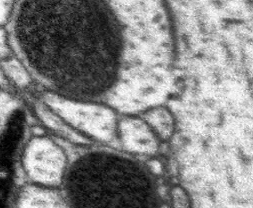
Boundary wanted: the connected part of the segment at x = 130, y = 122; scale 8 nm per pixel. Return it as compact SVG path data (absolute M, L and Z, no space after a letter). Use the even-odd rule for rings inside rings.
M121 116L117 125L117 138L121 140L123 150L129 154L157 158L159 156L159 138L147 122L137 116Z

